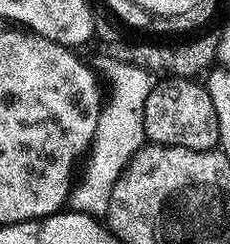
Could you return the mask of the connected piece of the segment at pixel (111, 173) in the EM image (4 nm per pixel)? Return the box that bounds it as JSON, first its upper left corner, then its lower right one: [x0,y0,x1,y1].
[70,58,156,217]

